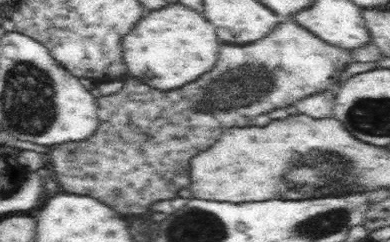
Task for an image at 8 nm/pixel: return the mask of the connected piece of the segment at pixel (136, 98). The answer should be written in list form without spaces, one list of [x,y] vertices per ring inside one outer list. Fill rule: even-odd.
[[[280,24],[266,38],[254,44],[222,46],[220,60],[212,72],[204,74],[196,82],[182,84],[172,91],[159,91],[146,86],[140,80],[128,80],[123,89],[97,98],[98,128],[86,140],[52,145],[45,154],[46,167],[56,174],[56,180],[68,194],[78,194],[106,200],[118,216],[150,216],[156,205],[191,192],[194,177],[191,176],[194,160],[202,152],[210,152],[214,143],[221,139],[229,128],[246,128],[255,116],[274,112],[275,108],[295,105],[299,100],[312,95],[334,91],[342,82],[352,60],[352,49],[332,45],[310,29],[298,24]]]

